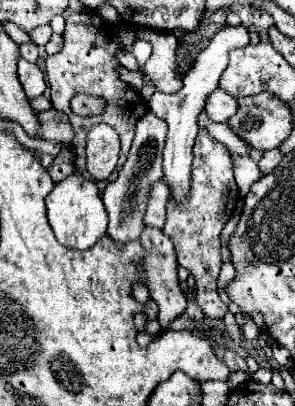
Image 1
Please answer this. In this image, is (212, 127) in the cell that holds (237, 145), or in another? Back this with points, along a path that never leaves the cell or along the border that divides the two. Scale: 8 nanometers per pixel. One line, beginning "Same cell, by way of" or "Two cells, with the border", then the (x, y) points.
Same cell, by way of (225, 135)

